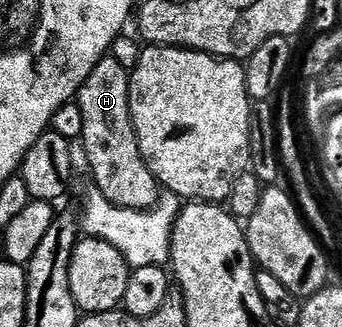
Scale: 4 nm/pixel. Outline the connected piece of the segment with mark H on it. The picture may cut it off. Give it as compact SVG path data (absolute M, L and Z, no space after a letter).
M104 57L96 65L77 96L79 115L83 118L83 151L87 154L87 163L91 166L92 177L95 178L93 187L96 192L121 210L150 211L159 201L161 188L155 182L151 170L147 168L139 152L139 142L131 120L131 81L128 68L123 68L117 60L111 58Z

